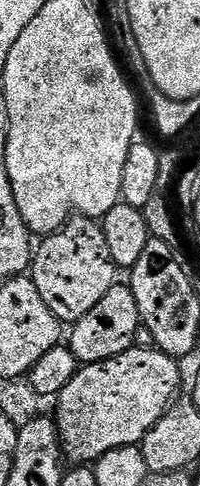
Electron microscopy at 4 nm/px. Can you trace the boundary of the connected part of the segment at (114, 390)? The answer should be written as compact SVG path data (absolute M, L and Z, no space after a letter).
M135 347L112 359L82 365L56 398L56 424L65 460L93 463L116 447L141 446L150 428L179 396L182 373L178 365L157 347Z

